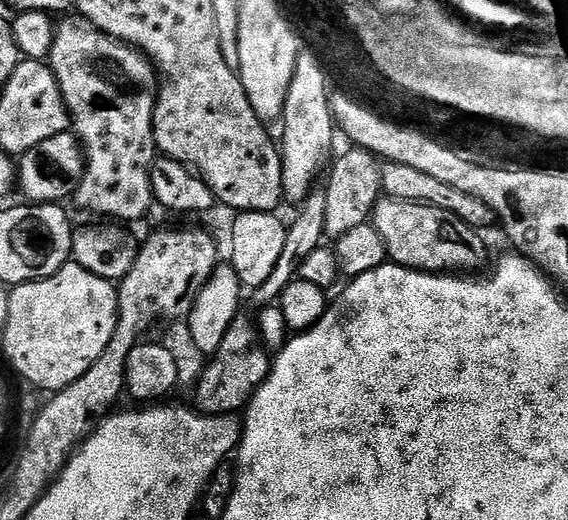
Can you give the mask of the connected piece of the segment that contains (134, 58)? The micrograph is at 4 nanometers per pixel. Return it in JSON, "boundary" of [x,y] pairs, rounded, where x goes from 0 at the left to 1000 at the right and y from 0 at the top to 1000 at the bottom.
{"boundary":[[[116,31],[107,38],[111,42],[104,50],[100,44],[99,56],[92,65],[92,79],[85,88],[85,98],[88,96],[85,125],[95,140],[97,156],[102,158],[102,175],[109,181],[109,198],[116,204],[121,233],[127,237],[129,256],[141,275],[143,287],[148,290],[148,325],[136,344],[136,350],[139,348],[137,360],[129,360],[127,383],[130,381],[132,392],[141,402],[153,404],[158,412],[181,412],[187,419],[210,419],[215,427],[236,427],[241,419],[254,417],[271,388],[271,371],[264,365],[264,315],[275,302],[275,283],[271,279],[271,200],[275,181],[268,171],[275,158],[275,137],[250,98],[238,96],[236,90],[222,87],[220,81],[208,79],[206,73],[192,73],[183,60],[167,54],[153,35]]]}

